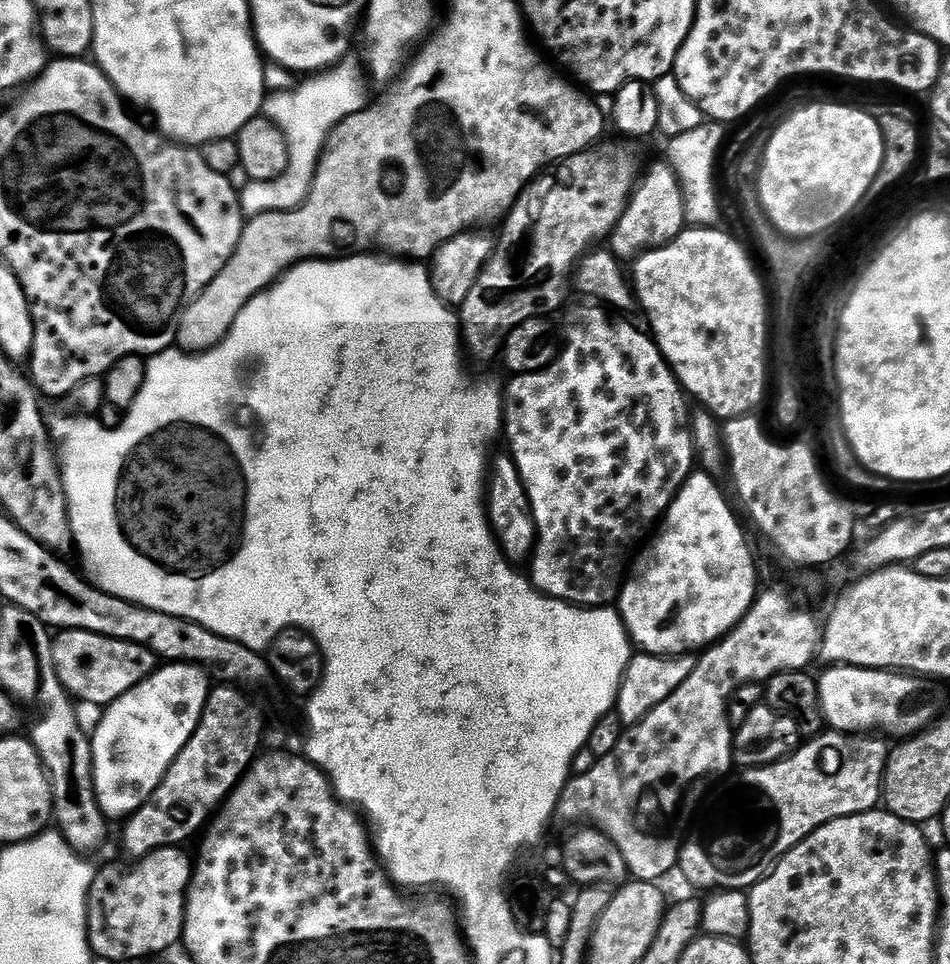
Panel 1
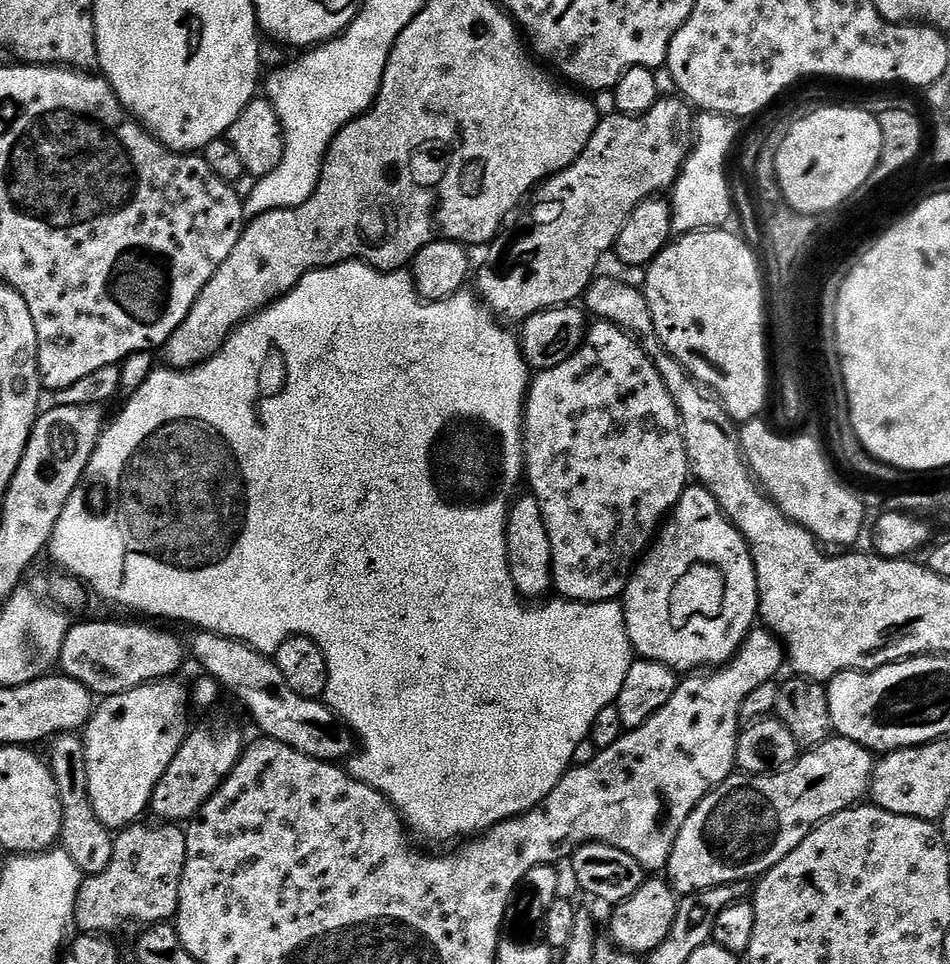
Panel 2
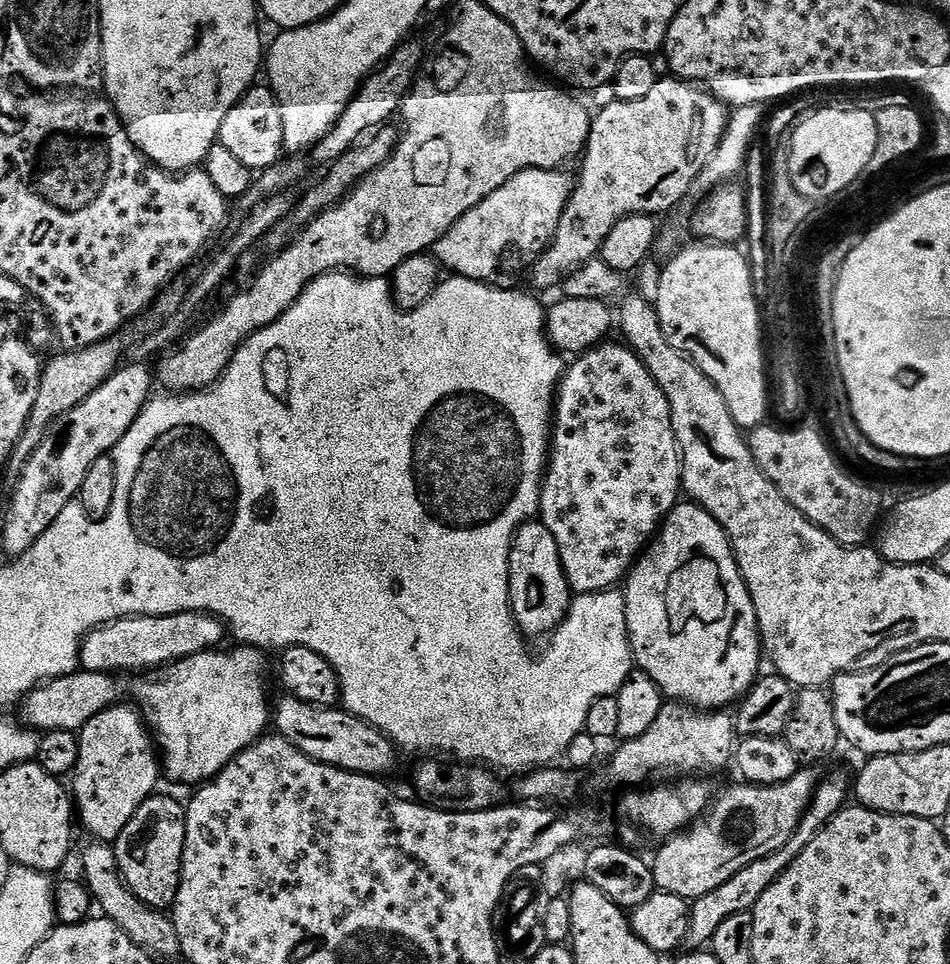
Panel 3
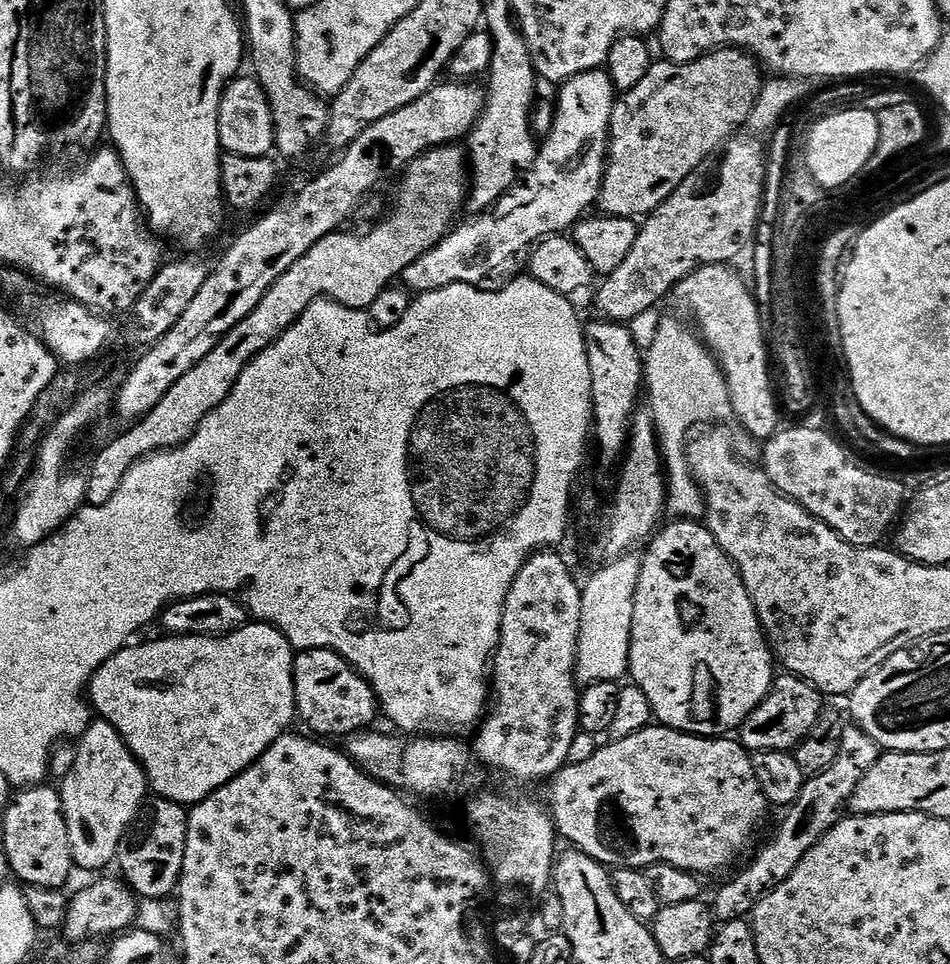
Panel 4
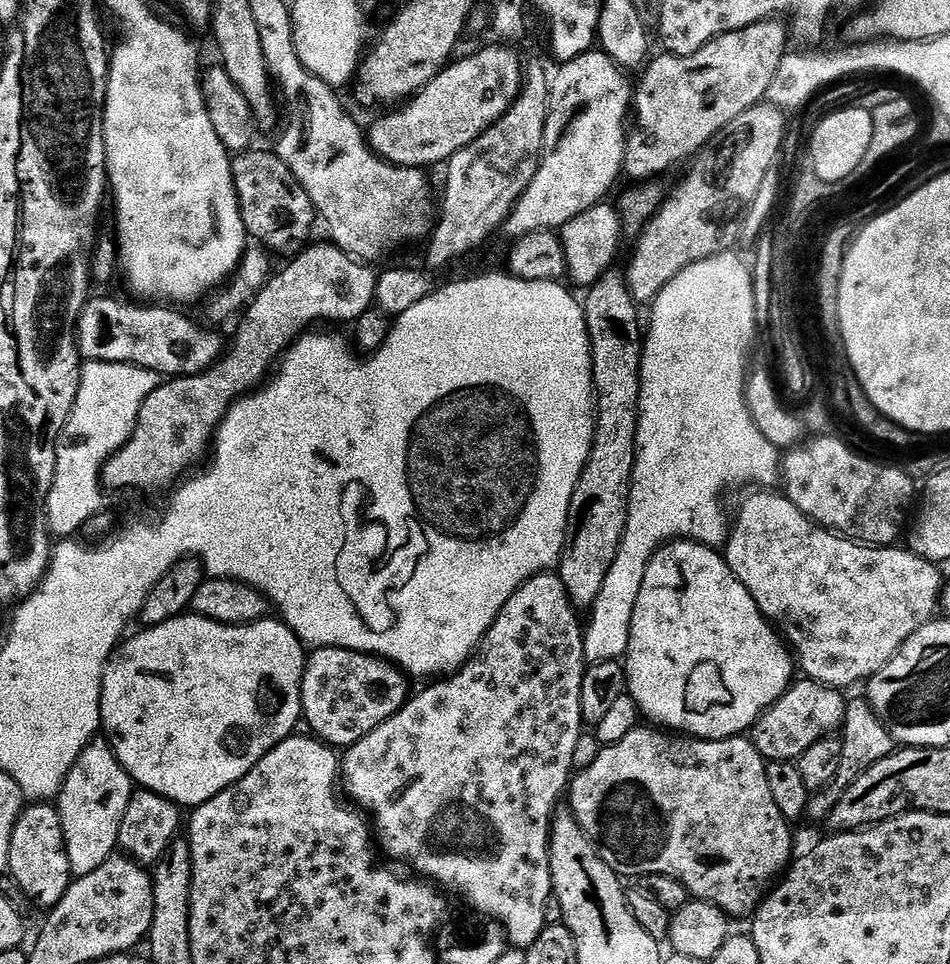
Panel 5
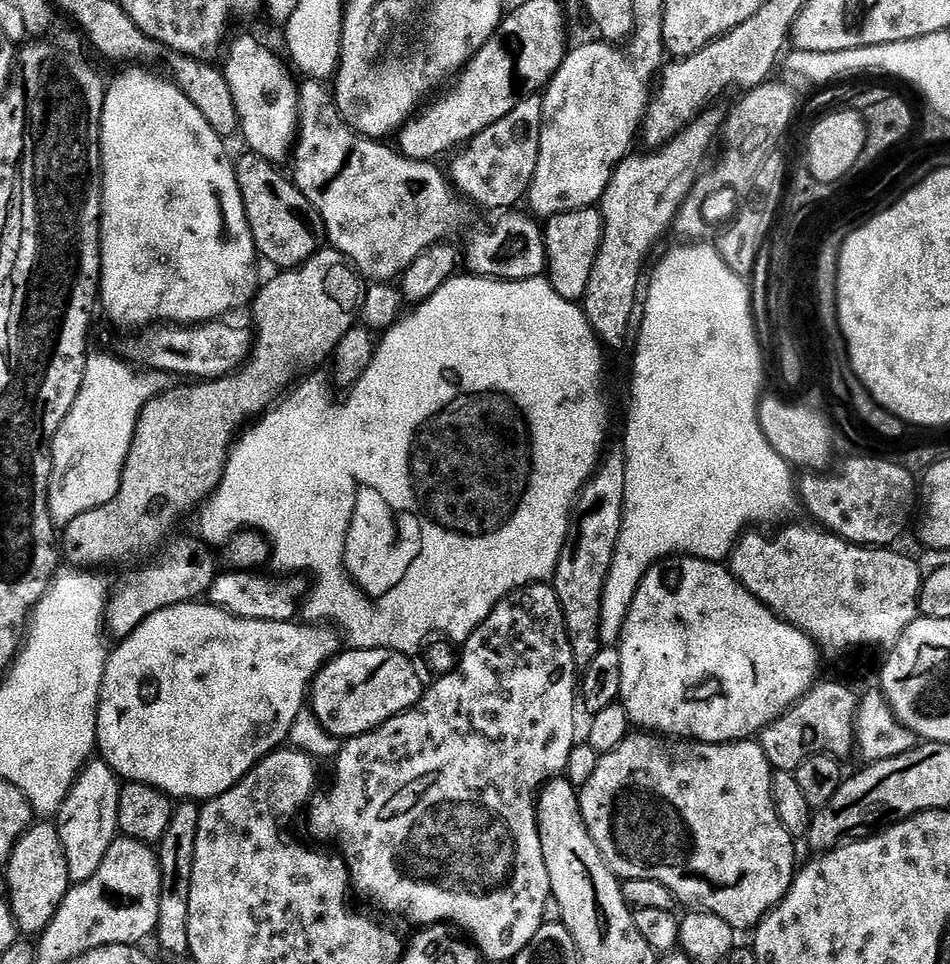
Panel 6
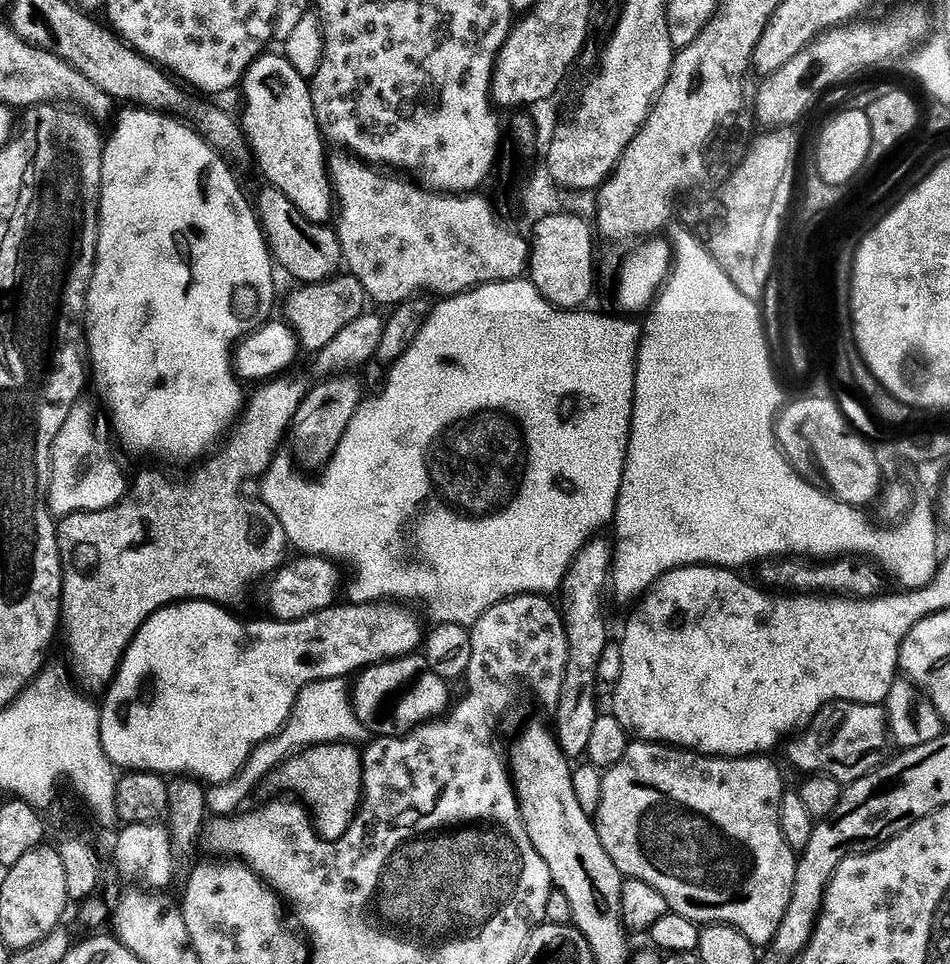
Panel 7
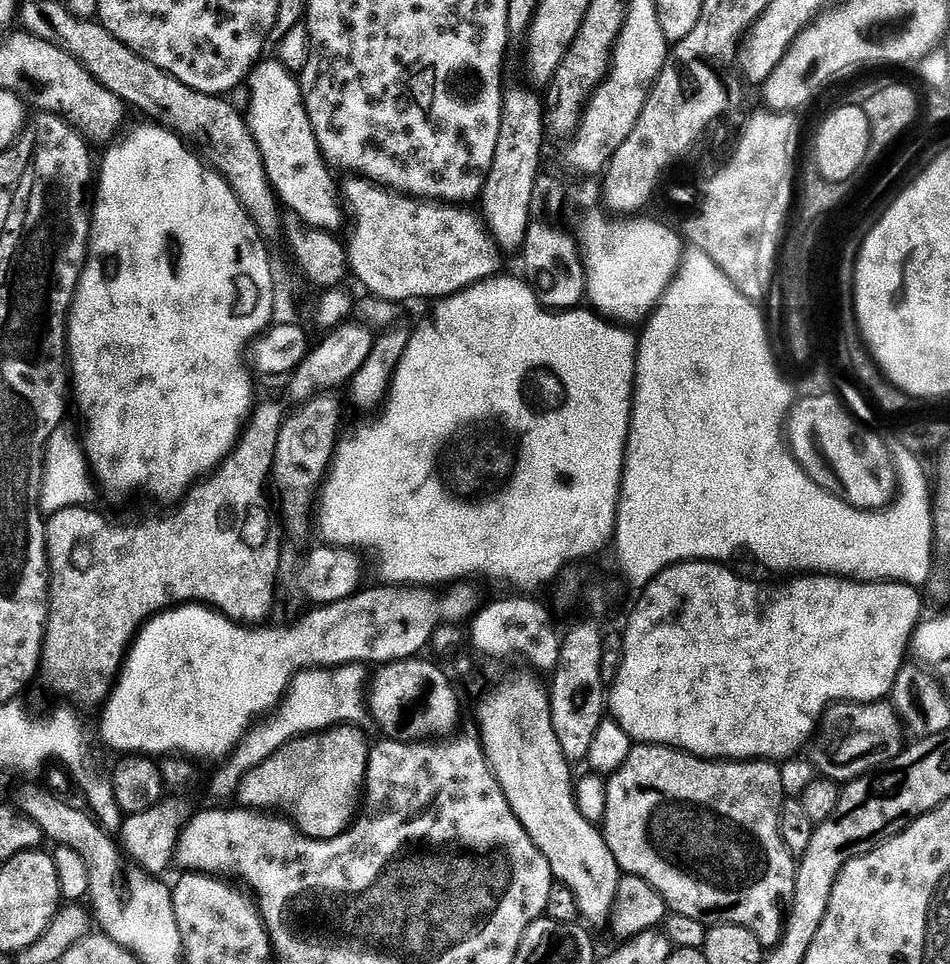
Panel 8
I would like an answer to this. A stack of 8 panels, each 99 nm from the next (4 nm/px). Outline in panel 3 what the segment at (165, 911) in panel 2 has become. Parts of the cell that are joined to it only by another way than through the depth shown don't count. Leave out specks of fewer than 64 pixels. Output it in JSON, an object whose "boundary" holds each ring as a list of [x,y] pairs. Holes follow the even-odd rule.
{"boundary":[[[153,794],[138,806],[134,818],[126,822],[122,834],[114,841],[114,847],[128,889],[152,908],[168,910],[175,904],[180,889],[188,809],[174,797],[160,795]]]}

